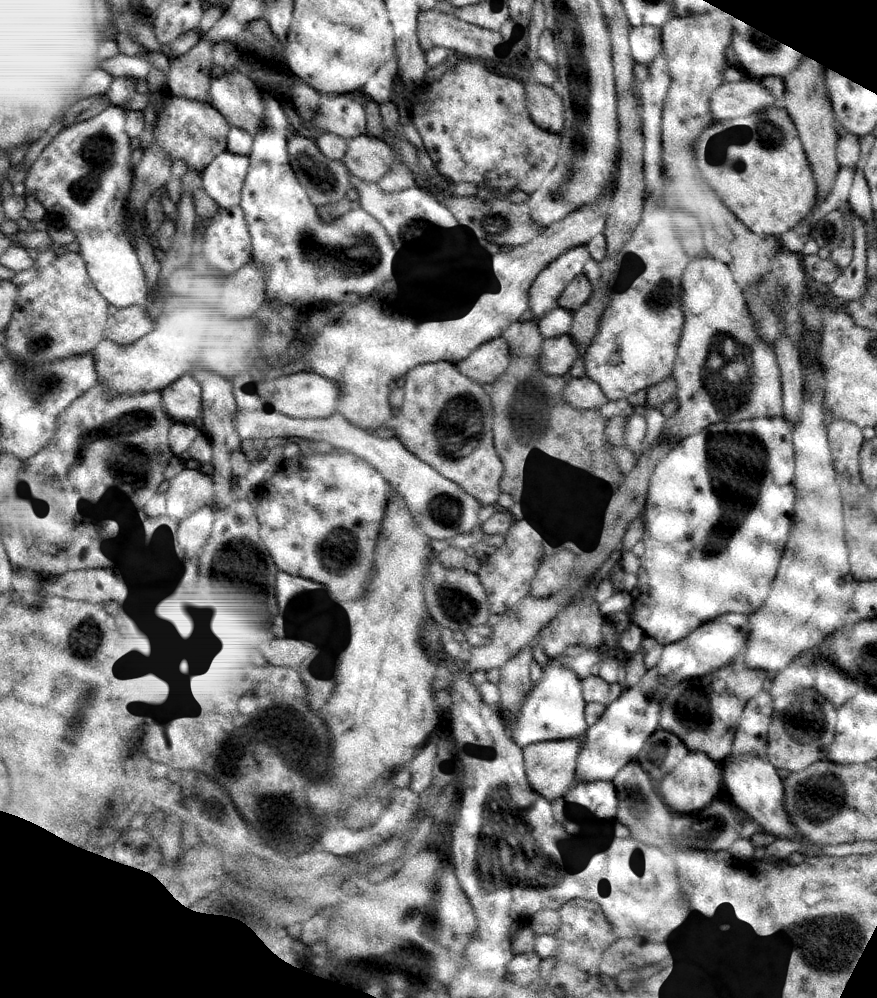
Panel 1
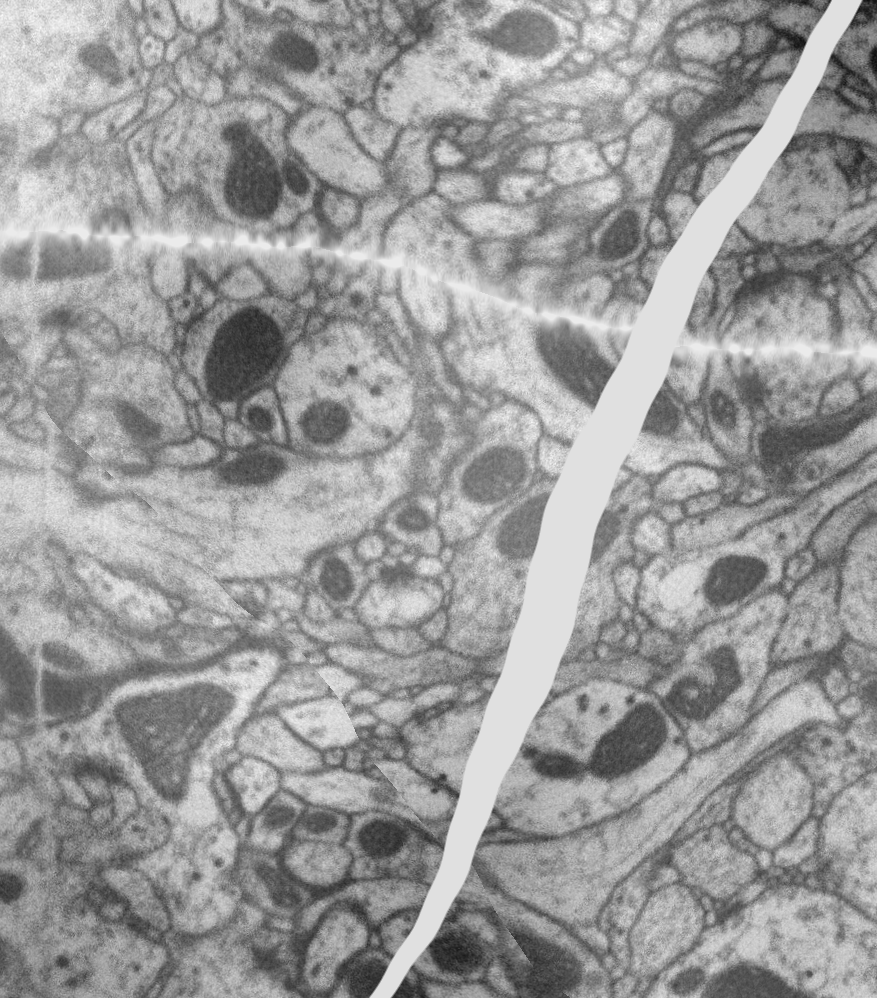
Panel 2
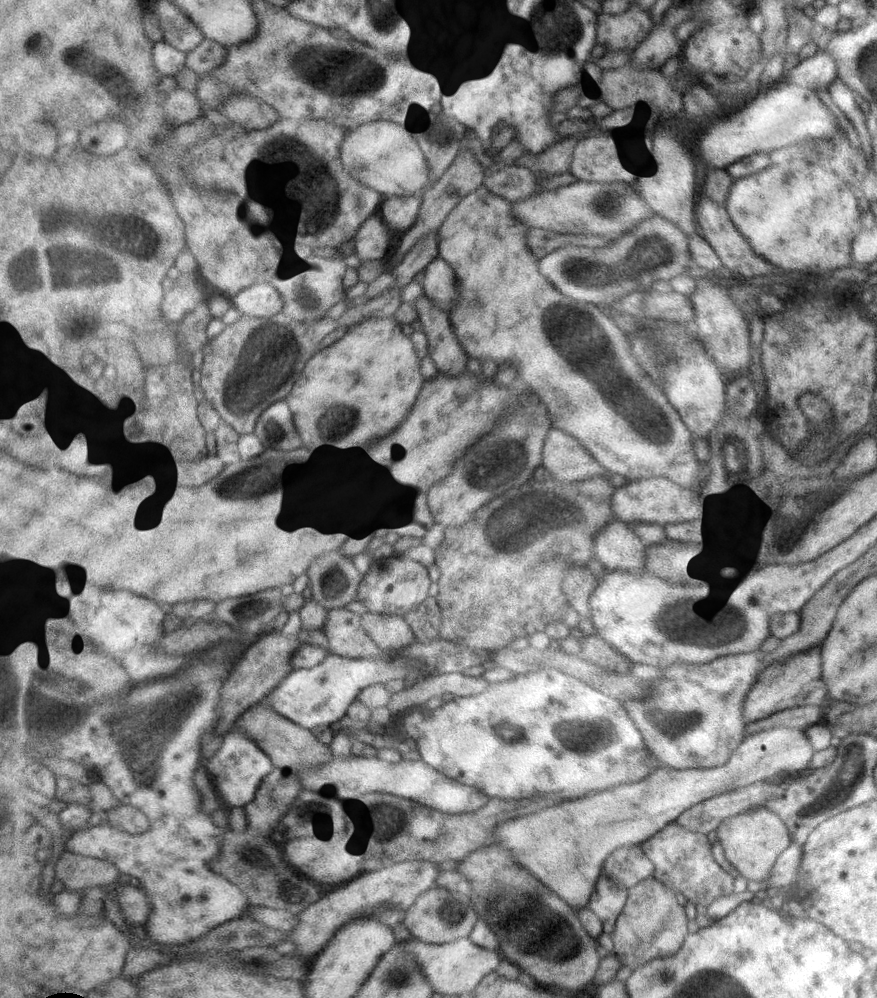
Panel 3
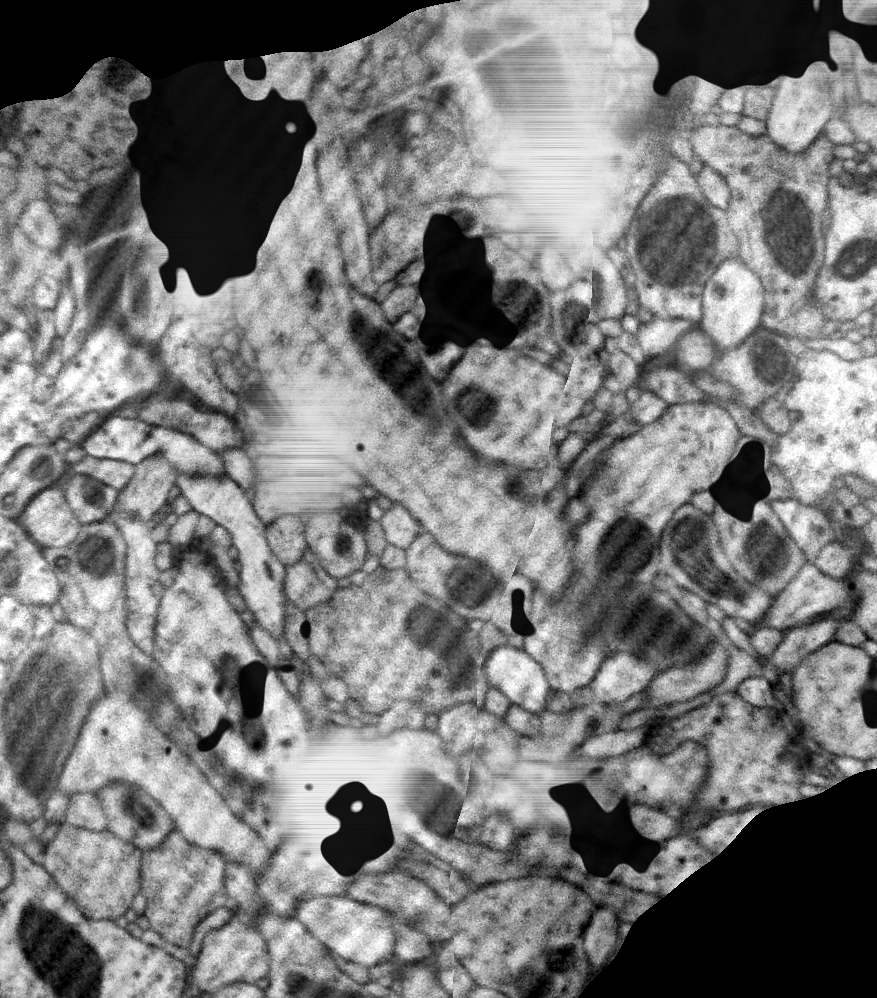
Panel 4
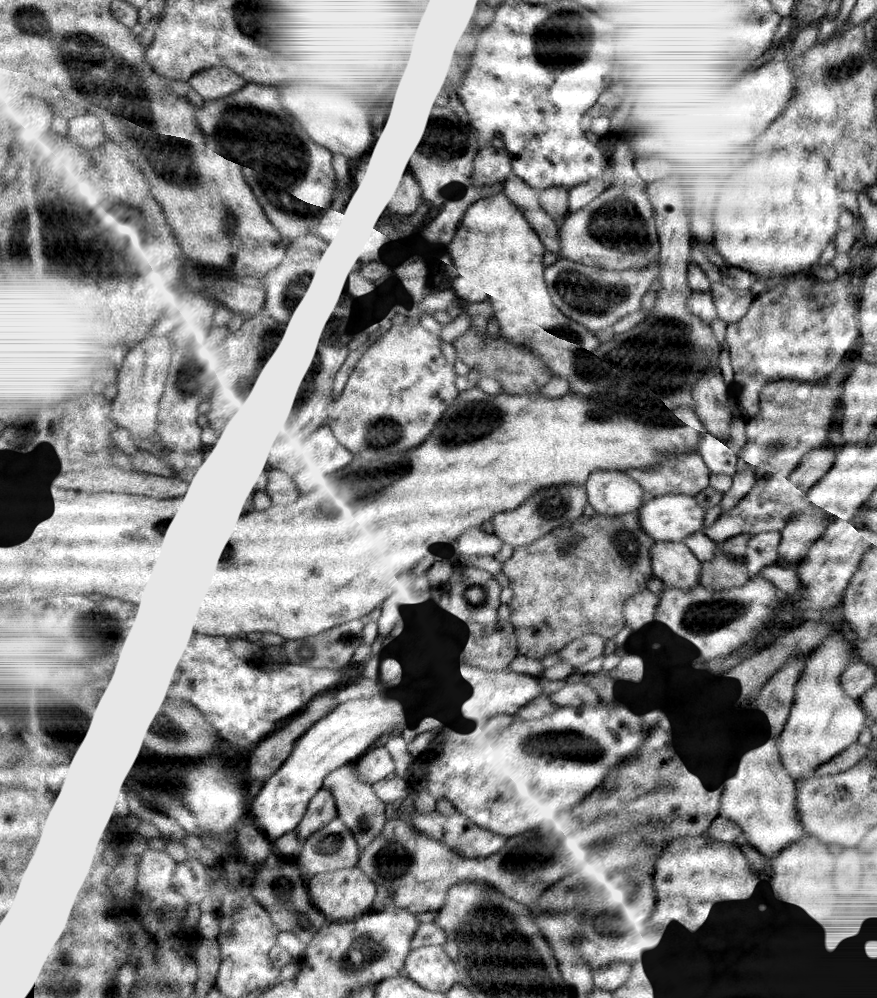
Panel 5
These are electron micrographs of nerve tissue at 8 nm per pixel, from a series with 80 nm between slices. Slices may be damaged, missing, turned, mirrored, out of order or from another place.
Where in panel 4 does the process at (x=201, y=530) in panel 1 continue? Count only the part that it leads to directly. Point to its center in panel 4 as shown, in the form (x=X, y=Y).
(x=555, y=274)

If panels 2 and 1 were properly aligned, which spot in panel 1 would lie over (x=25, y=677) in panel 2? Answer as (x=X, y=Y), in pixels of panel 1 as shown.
(x=415, y=953)

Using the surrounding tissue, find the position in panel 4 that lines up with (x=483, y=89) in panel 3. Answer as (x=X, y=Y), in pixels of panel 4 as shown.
(x=825, y=389)

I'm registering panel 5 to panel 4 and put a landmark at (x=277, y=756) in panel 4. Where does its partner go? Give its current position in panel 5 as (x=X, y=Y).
(x=626, y=735)

